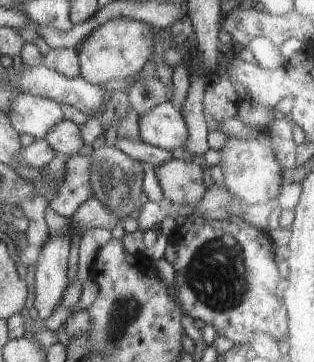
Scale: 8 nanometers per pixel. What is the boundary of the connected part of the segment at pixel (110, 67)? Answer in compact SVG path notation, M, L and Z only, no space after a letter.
M116 18L101 25L98 30L85 38L76 49L80 64L80 76L89 84L100 85L108 81L134 77L142 66L152 57L152 46L155 46L155 32L148 24Z

